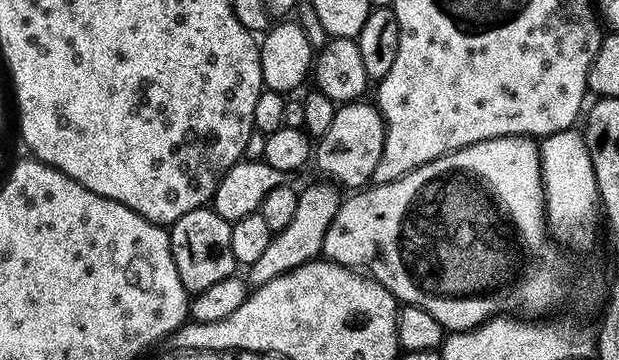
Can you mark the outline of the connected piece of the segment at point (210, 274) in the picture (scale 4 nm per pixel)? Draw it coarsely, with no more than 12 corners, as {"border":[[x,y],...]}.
{"border":[[211,208],[172,223],[174,264],[194,296],[237,273],[232,223]]}

